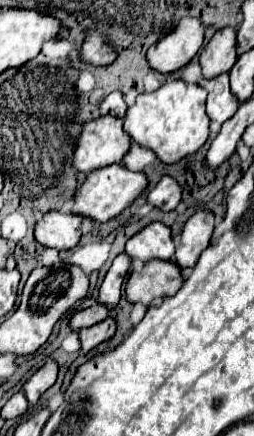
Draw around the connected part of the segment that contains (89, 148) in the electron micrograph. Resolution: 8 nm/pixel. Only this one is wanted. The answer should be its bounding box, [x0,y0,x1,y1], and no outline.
[71,118,131,174]

